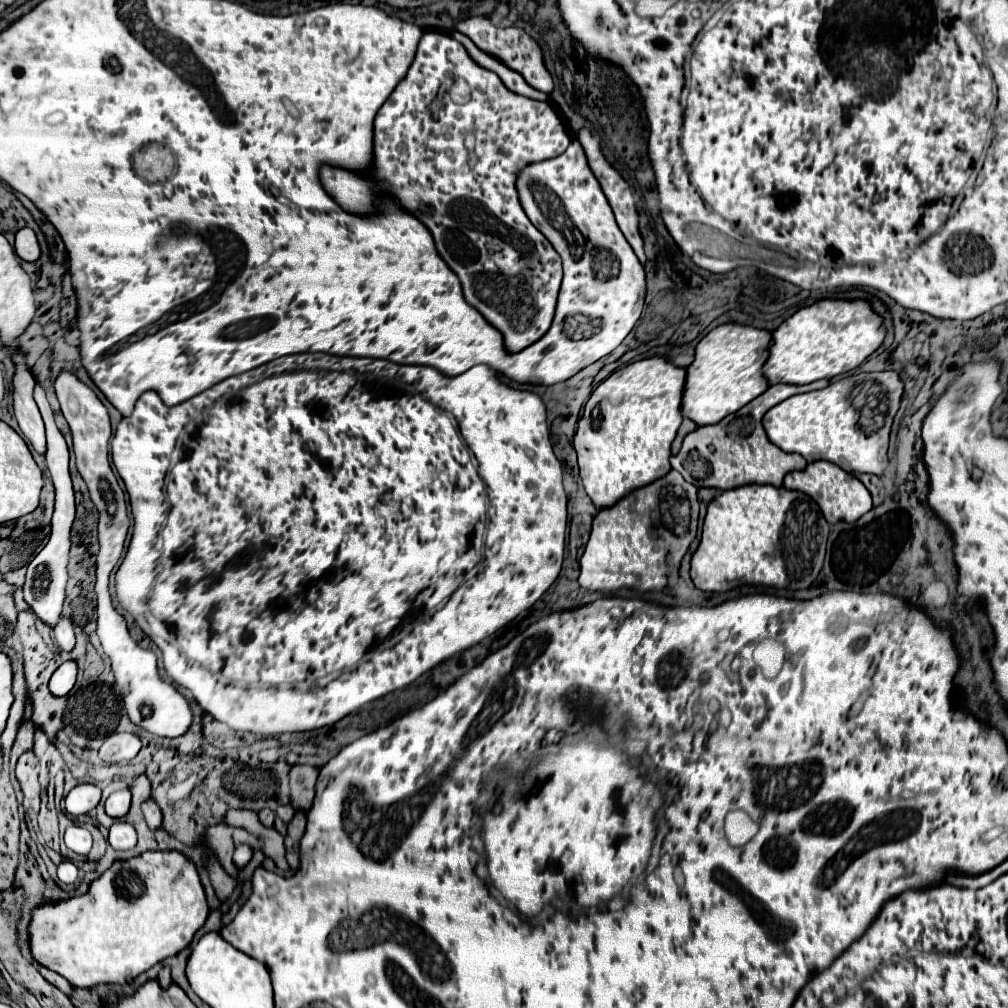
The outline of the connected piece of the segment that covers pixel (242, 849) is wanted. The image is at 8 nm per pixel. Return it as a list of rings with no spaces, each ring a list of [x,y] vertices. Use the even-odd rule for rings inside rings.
[[[239,845],[239,847],[235,849],[235,855],[233,855],[233,861],[237,863],[237,867],[245,867],[245,865],[249,863],[251,855],[253,855],[253,849],[251,849],[249,845]]]

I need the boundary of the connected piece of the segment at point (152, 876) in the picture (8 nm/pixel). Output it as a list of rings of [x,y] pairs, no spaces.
[[[145,851],[129,861],[117,861],[81,897],[59,903],[45,903],[33,913],[31,951],[47,969],[63,975],[73,987],[97,987],[103,983],[125,985],[151,969],[161,959],[177,955],[203,927],[209,915],[205,891],[195,865],[179,851]]]

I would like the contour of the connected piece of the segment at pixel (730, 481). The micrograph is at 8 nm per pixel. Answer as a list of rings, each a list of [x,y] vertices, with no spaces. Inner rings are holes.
[[[813,381],[809,385],[771,385],[763,395],[747,403],[747,407],[741,407],[735,415],[727,415],[723,423],[711,425],[711,427],[699,427],[697,431],[689,433],[683,441],[681,451],[671,457],[671,467],[683,475],[691,485],[695,487],[715,487],[715,489],[735,489],[751,483],[761,485],[773,485],[781,487],[783,477],[791,471],[805,469],[807,461],[801,455],[791,455],[775,447],[761,425],[763,415],[775,407],[777,403],[785,401],[787,397],[793,397],[797,393],[807,393],[813,389],[827,387],[829,381]]]

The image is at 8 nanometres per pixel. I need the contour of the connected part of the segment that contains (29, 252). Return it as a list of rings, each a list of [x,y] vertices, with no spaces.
[[[25,227],[17,233],[17,255],[25,261],[37,261],[41,257],[41,247],[31,227]]]

